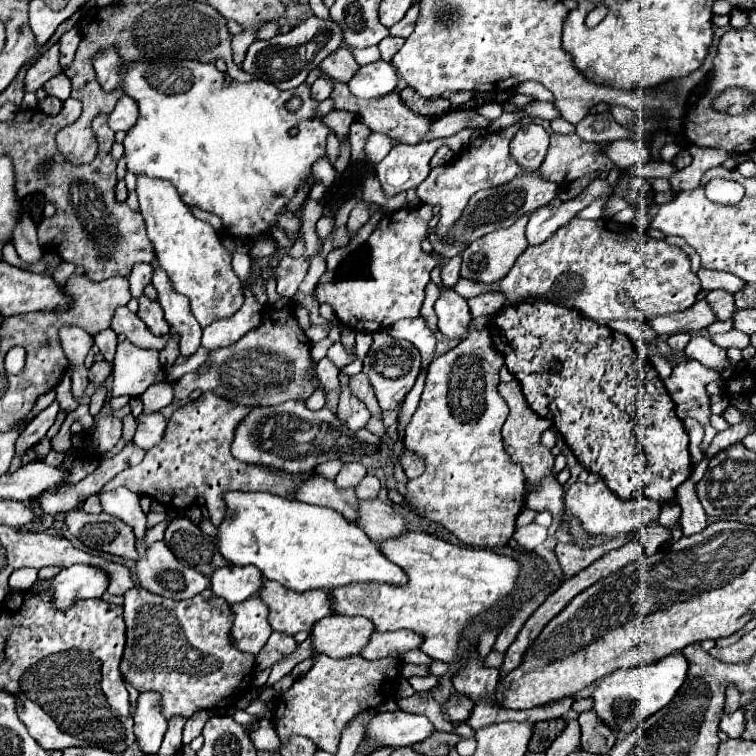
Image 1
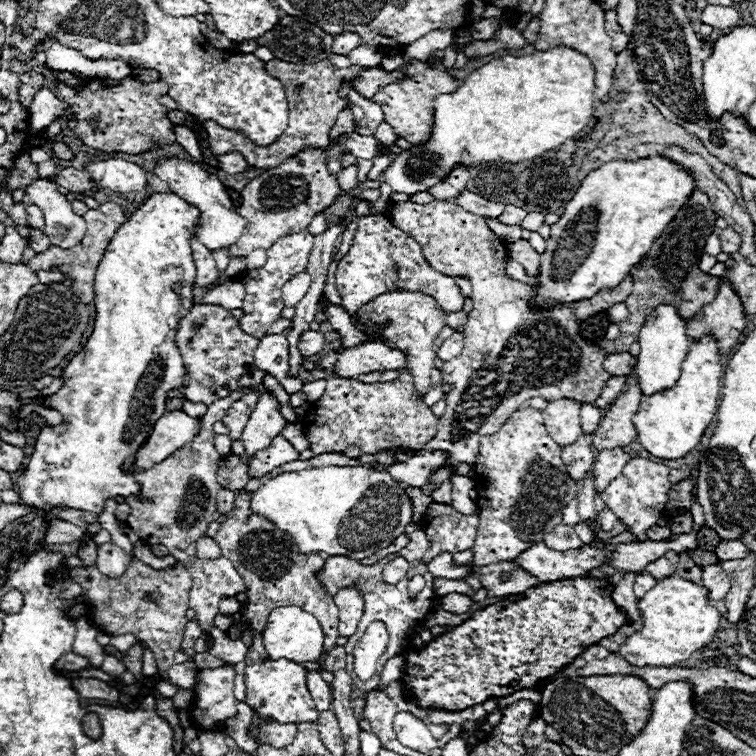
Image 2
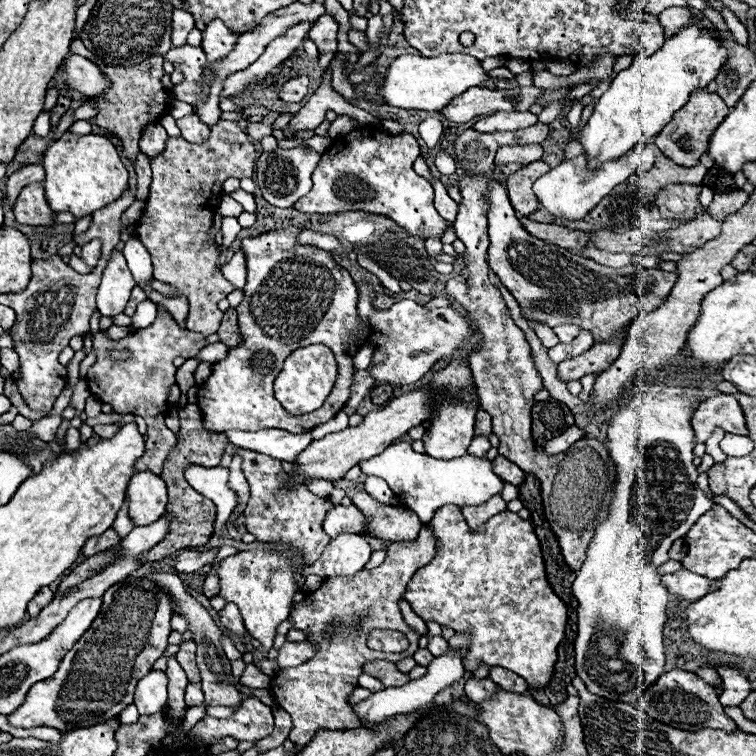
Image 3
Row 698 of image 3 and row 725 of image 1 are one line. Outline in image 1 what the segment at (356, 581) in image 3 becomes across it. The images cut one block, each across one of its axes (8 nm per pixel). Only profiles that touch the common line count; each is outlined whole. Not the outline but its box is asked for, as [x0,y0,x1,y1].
[274,656,400,754]

